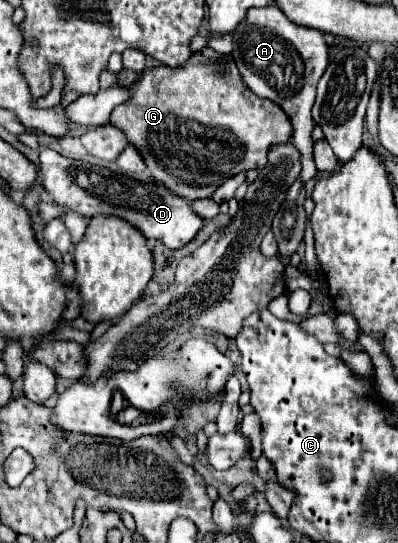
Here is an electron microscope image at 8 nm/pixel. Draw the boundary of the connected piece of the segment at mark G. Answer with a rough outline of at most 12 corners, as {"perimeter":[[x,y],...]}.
{"perimeter":[[211,47],[145,69],[111,125],[183,199],[267,163],[279,105]]}

